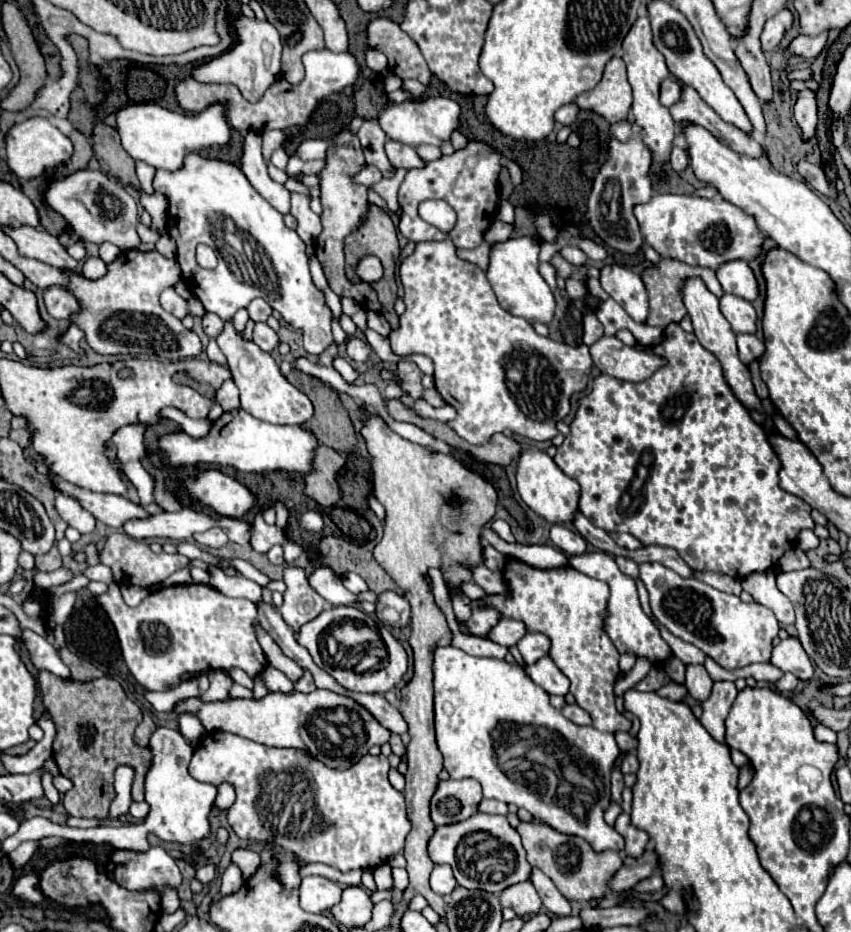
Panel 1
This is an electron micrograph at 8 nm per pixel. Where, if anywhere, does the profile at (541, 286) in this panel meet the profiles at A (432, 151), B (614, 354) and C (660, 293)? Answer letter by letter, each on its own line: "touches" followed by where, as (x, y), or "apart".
A: apart
B: apart
C: apart

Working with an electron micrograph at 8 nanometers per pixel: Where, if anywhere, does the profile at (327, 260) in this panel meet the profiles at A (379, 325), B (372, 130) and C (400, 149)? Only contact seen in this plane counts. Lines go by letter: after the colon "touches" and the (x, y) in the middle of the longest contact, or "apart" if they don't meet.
A: touches (371, 309)
B: touches (361, 148)
C: apart

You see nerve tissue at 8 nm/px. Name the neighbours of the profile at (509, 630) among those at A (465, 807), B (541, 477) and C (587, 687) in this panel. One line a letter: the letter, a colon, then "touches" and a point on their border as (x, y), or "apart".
A: apart
B: apart
C: touches (517, 620)

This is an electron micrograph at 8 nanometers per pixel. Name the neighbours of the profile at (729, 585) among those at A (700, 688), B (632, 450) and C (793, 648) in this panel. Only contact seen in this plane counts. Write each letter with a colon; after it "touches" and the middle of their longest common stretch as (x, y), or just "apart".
A: apart
B: touches (719, 572)
C: apart

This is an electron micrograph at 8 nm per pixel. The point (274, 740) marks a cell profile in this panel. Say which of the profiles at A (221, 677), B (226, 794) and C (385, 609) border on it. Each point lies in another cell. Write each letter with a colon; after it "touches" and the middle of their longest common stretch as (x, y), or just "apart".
A: touches (212, 699)
B: apart
C: apart

